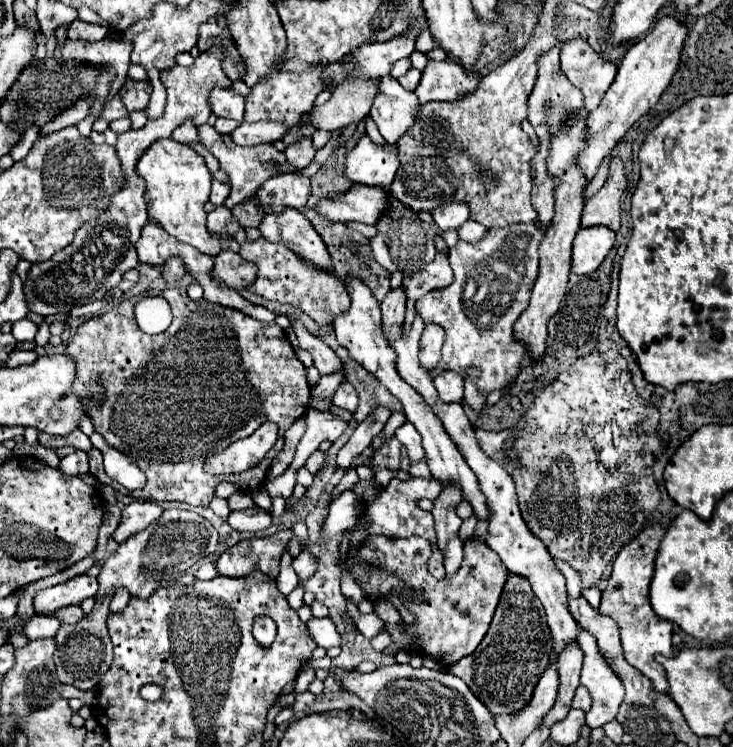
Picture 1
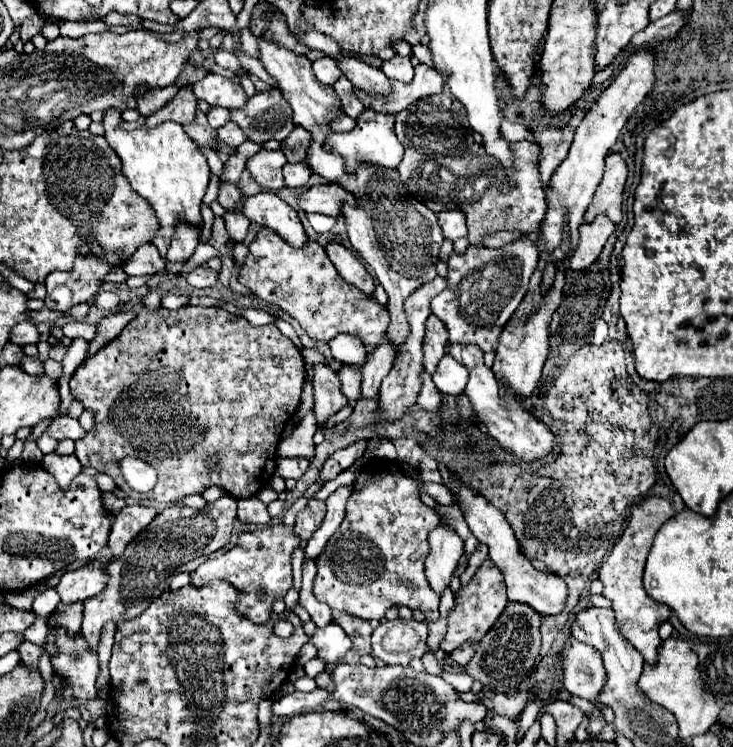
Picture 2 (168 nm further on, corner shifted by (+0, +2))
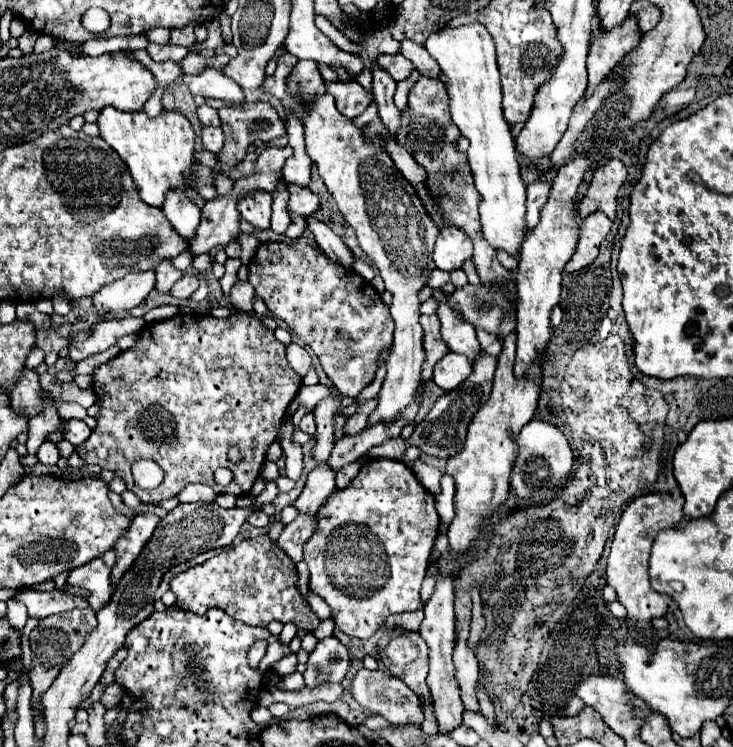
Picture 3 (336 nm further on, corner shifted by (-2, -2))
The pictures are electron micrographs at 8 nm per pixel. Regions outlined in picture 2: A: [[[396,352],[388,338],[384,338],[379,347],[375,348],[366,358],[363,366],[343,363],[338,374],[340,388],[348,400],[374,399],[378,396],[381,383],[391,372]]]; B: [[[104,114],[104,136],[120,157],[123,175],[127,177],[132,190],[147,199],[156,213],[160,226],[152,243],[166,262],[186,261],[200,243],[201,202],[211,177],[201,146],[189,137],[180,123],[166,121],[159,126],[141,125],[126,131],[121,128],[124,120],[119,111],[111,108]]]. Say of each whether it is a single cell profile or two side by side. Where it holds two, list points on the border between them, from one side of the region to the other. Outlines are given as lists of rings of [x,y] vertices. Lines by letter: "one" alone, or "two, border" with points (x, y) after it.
A: two, border (362, 366), (361, 382), (360, 397)
B: two, border (198, 229), (180, 220), (174, 226), (170, 244), (166, 250), (166, 257)

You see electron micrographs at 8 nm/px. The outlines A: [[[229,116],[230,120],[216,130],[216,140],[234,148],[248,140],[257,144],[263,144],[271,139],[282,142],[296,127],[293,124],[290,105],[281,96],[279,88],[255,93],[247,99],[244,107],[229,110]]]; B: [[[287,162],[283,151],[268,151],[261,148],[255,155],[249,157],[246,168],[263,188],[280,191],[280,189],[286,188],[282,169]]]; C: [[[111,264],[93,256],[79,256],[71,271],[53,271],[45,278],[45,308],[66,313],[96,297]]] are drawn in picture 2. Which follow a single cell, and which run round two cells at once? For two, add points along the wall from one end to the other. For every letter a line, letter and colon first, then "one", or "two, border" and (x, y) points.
A: two, border (230, 120), (240, 128), (248, 139)
B: one
C: one

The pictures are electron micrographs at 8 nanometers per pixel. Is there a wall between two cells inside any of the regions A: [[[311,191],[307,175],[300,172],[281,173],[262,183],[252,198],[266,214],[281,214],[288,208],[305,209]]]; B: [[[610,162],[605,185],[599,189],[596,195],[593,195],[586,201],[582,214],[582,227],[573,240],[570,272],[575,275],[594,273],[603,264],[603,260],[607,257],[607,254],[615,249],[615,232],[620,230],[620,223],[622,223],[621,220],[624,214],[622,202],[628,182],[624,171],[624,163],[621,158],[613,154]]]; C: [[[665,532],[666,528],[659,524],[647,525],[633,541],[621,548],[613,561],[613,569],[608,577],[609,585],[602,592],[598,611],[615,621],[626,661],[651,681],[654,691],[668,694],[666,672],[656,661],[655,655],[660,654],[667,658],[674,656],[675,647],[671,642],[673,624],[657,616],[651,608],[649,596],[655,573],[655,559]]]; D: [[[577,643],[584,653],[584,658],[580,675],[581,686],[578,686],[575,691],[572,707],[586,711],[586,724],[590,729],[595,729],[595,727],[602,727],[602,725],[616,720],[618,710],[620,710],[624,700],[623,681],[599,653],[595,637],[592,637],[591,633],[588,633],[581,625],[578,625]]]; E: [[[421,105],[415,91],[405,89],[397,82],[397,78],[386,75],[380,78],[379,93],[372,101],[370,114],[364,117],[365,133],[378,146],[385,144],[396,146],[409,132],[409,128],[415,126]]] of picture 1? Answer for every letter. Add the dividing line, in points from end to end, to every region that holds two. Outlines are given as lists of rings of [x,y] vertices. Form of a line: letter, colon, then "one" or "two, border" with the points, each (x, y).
A: one
B: two, border (582, 226), (604, 225), (614, 232)
C: one
D: two, border (581, 686), (589, 693), (591, 700), (586, 711)
E: two, border (370, 114), (378, 132), (386, 143)

